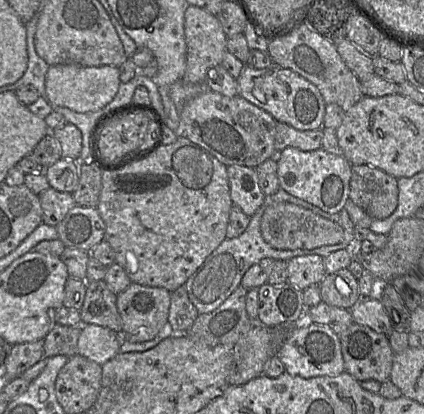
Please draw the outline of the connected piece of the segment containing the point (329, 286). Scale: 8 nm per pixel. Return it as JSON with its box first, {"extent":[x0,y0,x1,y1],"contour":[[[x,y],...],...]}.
{"extent":[319,269,362,309],"contour":[[[349,269],[326,274],[319,289],[321,301],[334,307],[351,309],[362,298],[358,280]]]}

